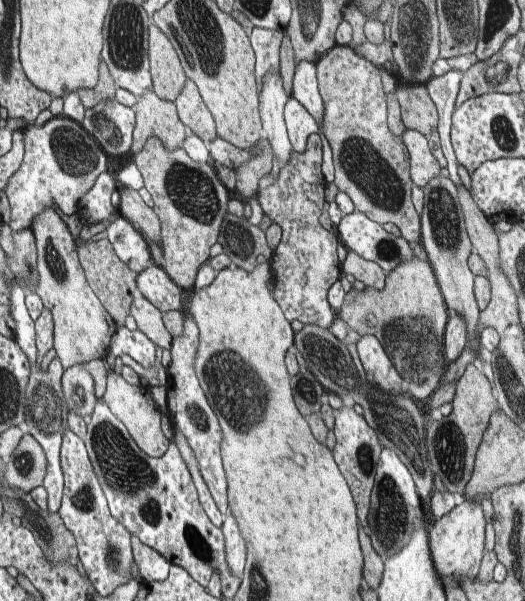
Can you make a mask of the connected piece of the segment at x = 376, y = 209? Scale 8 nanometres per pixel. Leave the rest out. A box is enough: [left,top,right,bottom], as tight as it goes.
[315,45,420,245]

